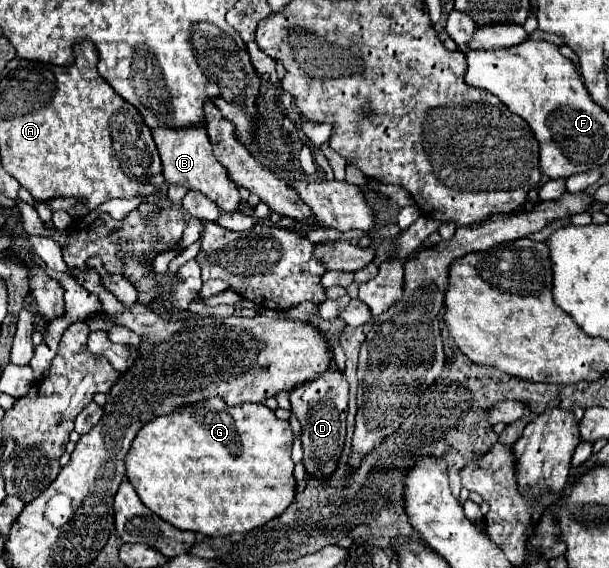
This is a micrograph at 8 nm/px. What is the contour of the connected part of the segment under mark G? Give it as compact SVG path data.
M207 399L195 403L195 407L185 407L183 411L149 421L137 433L131 451L125 457L127 479L135 487L143 505L177 529L207 537L247 533L279 517L295 501L297 481L293 477L291 445L293 429L289 421L279 419L265 405L243 403L227 407L221 399Z

